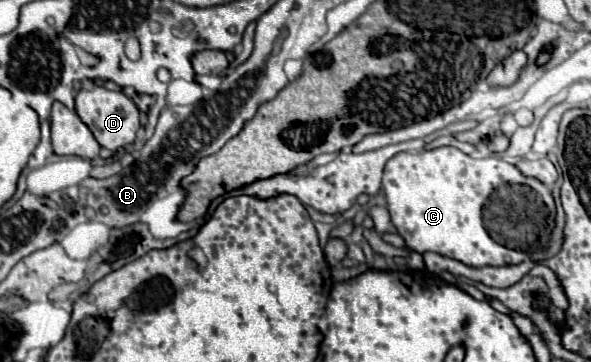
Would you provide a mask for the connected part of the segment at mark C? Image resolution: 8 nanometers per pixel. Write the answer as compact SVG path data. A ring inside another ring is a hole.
M450 146L422 150L418 154L400 152L386 164L382 188L392 224L404 238L408 252L436 252L472 268L512 264L510 250L528 252L536 246L546 246L554 228L556 206L550 190L542 182L522 176L516 166L494 156L476 160Z

